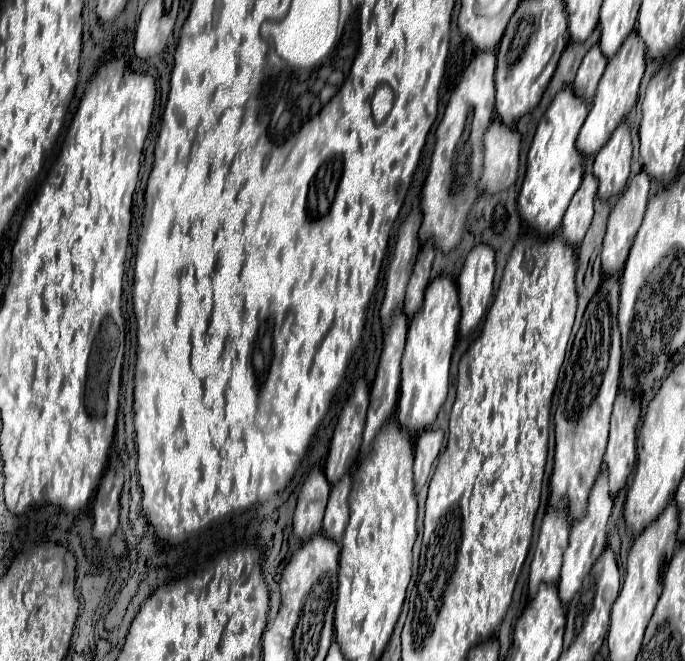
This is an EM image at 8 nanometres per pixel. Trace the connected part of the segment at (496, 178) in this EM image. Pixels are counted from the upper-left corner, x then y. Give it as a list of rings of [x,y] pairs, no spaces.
[[[494,119],[484,137],[484,171],[480,179],[480,191],[508,189],[518,175],[520,135]]]

